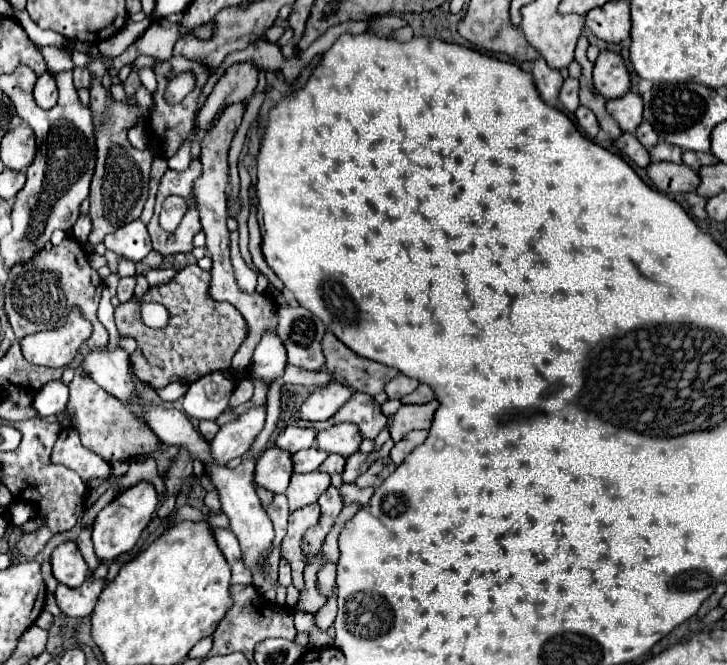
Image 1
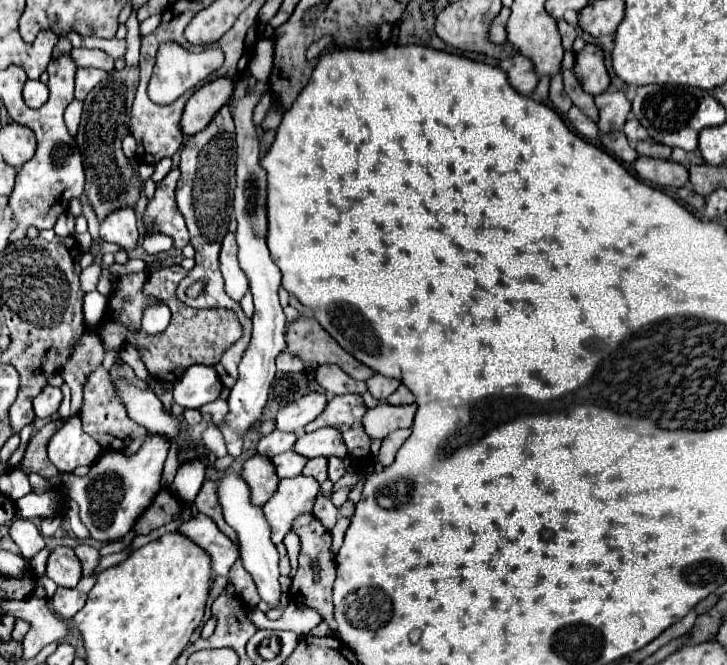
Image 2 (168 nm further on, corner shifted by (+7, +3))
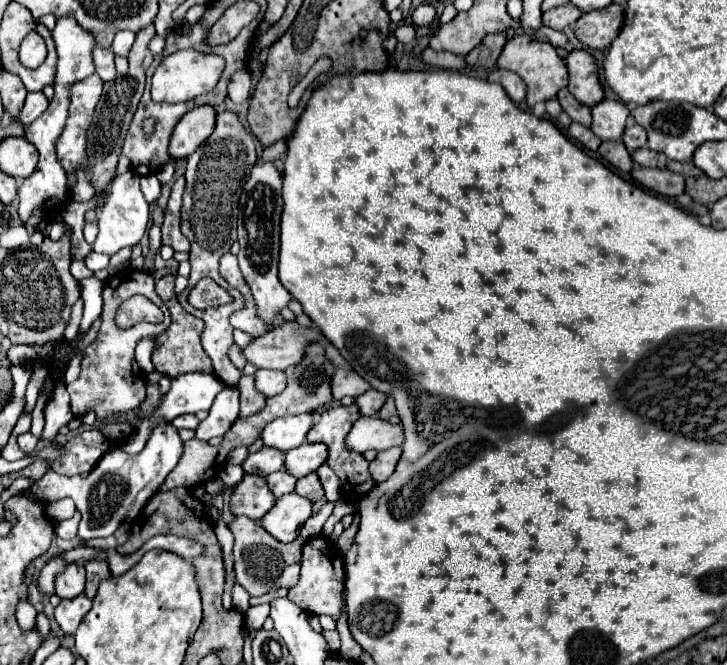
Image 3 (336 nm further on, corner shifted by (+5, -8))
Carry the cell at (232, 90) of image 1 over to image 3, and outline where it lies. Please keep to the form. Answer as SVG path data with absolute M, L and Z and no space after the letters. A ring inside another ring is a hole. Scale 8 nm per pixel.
M200 106L184 114L184 118L174 128L172 138L170 138L170 148L168 148L170 158L172 160L188 158L212 134L214 124L216 124L214 108Z

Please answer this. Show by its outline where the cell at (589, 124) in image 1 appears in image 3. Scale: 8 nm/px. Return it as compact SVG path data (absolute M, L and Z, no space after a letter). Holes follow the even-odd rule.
M576 122L570 124L568 134L570 134L574 140L578 140L584 148L588 148L588 150L592 150L592 152L598 150L598 146L600 146L600 142L602 142L598 136L592 134L590 128L586 128L586 126L582 126L582 124L576 124Z

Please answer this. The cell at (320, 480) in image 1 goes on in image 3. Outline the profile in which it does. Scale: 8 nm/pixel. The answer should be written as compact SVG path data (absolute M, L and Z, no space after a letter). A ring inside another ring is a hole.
M292 492L278 498L276 504L270 508L270 512L264 514L260 524L276 540L292 542L298 536L300 526L310 518L310 514L312 514L312 502Z

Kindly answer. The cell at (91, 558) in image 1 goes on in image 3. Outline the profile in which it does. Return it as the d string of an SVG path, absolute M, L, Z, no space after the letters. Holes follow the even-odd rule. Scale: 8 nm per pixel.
M90 560L86 562L86 590L84 594L88 598L94 598L96 596L96 590L98 590L98 584L106 578L110 578L110 568L108 568L108 562L106 560Z

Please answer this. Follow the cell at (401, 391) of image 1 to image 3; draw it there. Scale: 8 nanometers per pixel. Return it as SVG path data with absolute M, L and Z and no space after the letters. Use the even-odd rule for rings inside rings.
M370 388L368 392L364 392L364 396L356 398L356 406L360 408L362 416L376 416L378 410L382 408L382 404L386 402L386 398L388 398L386 394L376 392L374 388Z

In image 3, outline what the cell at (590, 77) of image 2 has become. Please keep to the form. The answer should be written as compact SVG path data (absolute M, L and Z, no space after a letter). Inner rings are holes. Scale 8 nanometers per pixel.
M572 50L566 56L566 68L570 76L568 90L572 96L586 106L596 106L604 98L602 84L598 80L598 68L596 60L586 50Z

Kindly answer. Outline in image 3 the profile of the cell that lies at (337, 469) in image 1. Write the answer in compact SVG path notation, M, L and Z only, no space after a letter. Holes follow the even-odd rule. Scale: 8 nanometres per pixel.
M308 474L308 476L300 478L294 492L308 498L310 502L316 502L316 500L320 500L324 496L324 490L320 488L320 480L318 480L316 474Z

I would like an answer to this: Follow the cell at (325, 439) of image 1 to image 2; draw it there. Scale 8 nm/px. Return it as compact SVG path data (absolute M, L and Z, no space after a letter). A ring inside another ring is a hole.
M322 427L318 431L304 433L296 441L294 451L308 459L312 459L312 457L346 457L346 453L348 453L342 433L338 433L338 429L334 429L334 427Z

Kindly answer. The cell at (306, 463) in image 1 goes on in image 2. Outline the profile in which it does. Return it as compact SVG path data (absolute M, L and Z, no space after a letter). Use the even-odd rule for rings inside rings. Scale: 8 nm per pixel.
M290 449L290 451L274 457L272 461L274 461L274 465L276 465L278 477L284 479L284 477L296 477L296 475L300 475L308 459L302 457L302 455L298 455L298 453L294 453L294 451Z

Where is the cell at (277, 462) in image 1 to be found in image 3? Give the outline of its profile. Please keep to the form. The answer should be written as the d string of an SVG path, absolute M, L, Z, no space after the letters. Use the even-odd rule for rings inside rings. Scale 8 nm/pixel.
M246 474L242 482L232 490L230 512L234 516L248 516L260 520L272 506L276 498L266 486L266 480L256 474Z

